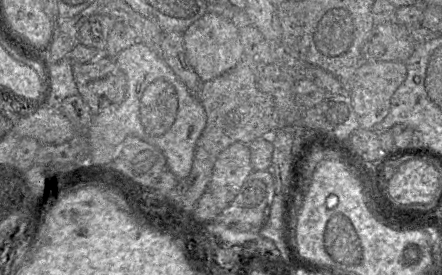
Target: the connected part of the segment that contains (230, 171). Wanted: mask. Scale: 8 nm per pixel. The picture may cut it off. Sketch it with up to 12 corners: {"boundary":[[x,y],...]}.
{"boundary":[[247,144],[220,152],[208,185],[219,210],[252,171]]}

